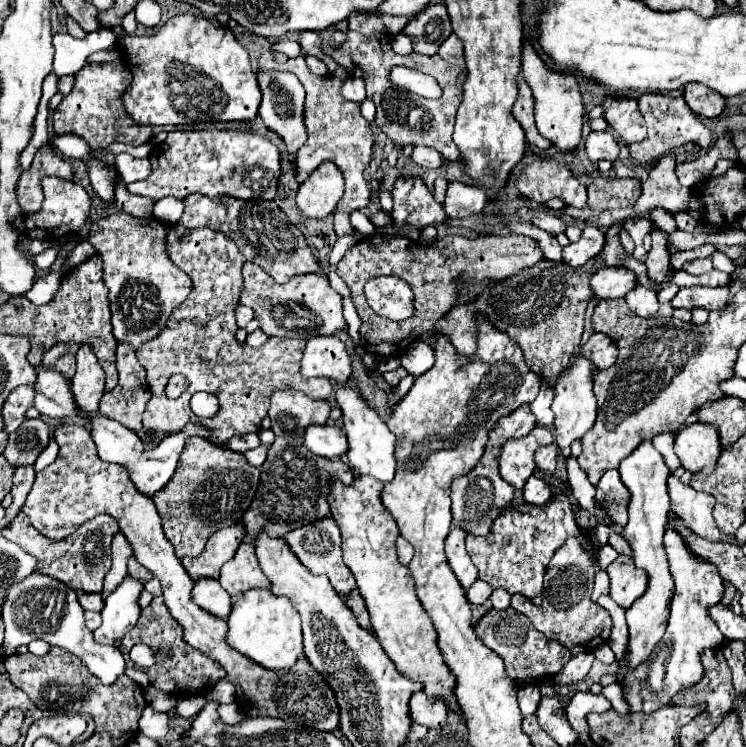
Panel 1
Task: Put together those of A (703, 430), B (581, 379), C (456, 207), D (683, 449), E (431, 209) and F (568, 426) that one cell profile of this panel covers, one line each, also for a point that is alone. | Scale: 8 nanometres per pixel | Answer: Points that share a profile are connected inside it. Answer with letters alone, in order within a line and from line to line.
A D
B F
C
E

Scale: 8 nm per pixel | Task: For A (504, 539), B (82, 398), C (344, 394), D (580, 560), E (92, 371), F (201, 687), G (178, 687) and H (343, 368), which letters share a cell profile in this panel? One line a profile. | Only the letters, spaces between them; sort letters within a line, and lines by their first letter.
A
B E
C
D
F G
H

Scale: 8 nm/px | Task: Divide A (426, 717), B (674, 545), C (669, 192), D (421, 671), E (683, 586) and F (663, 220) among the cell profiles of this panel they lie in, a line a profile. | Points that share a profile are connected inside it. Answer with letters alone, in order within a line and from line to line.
A
B E
C
D
F

